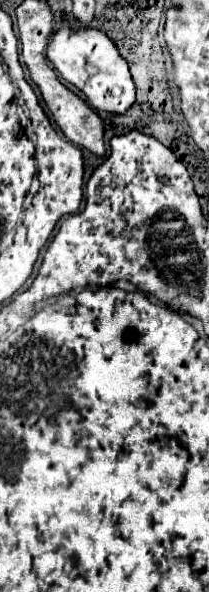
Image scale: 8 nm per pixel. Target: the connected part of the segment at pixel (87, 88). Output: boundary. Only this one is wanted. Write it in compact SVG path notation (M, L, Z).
M61 25L49 43L47 57L59 71L59 75L75 85L97 111L125 113L135 103L135 83L129 73L127 61L119 55L115 43L97 29L69 29Z

